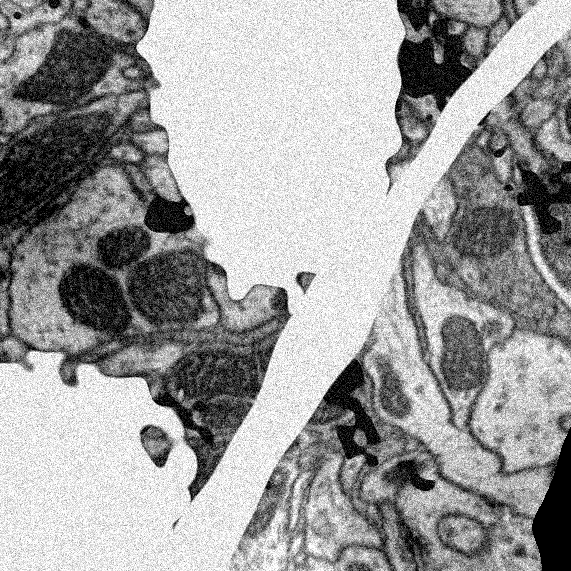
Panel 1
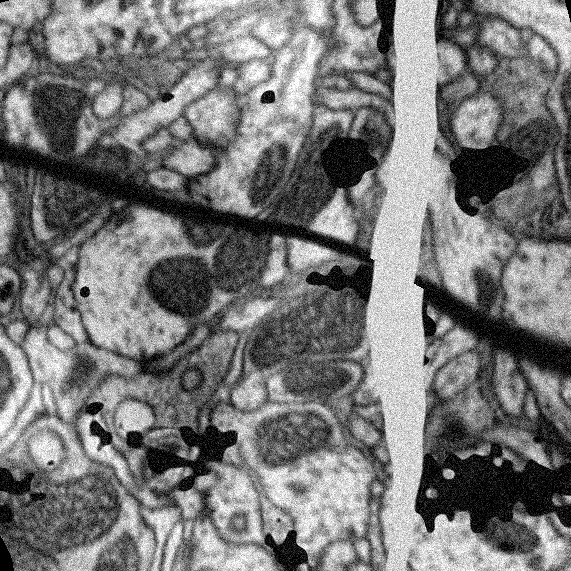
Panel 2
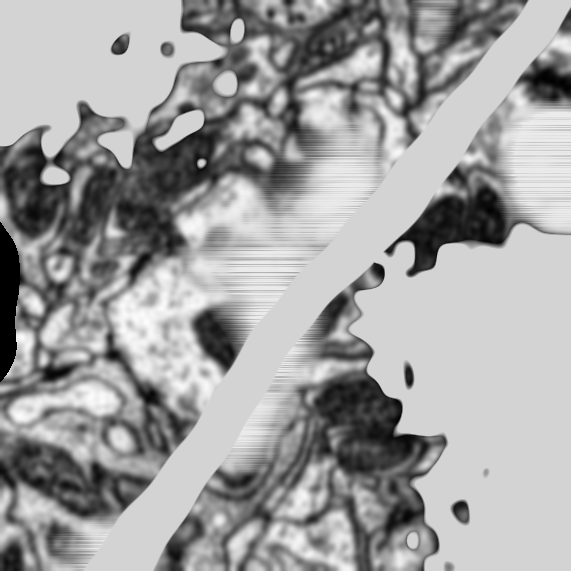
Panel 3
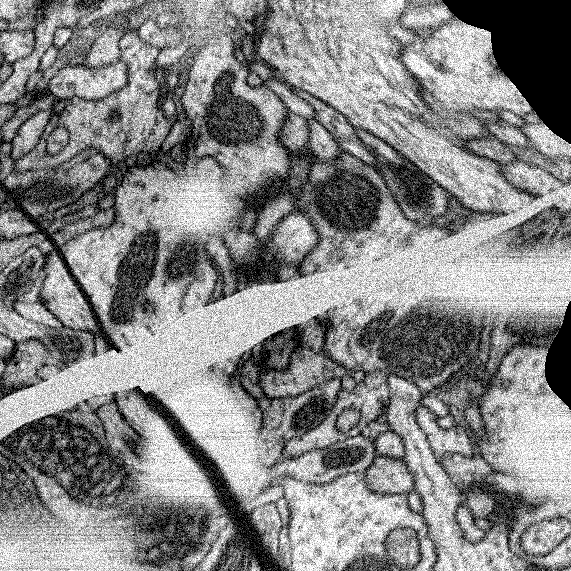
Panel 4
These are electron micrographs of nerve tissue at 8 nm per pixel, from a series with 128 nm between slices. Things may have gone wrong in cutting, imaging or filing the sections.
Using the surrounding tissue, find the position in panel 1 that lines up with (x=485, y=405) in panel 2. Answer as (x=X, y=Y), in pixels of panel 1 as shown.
(x=368, y=506)

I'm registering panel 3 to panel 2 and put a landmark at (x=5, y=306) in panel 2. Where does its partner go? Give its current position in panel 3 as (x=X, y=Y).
(x=42, y=298)

